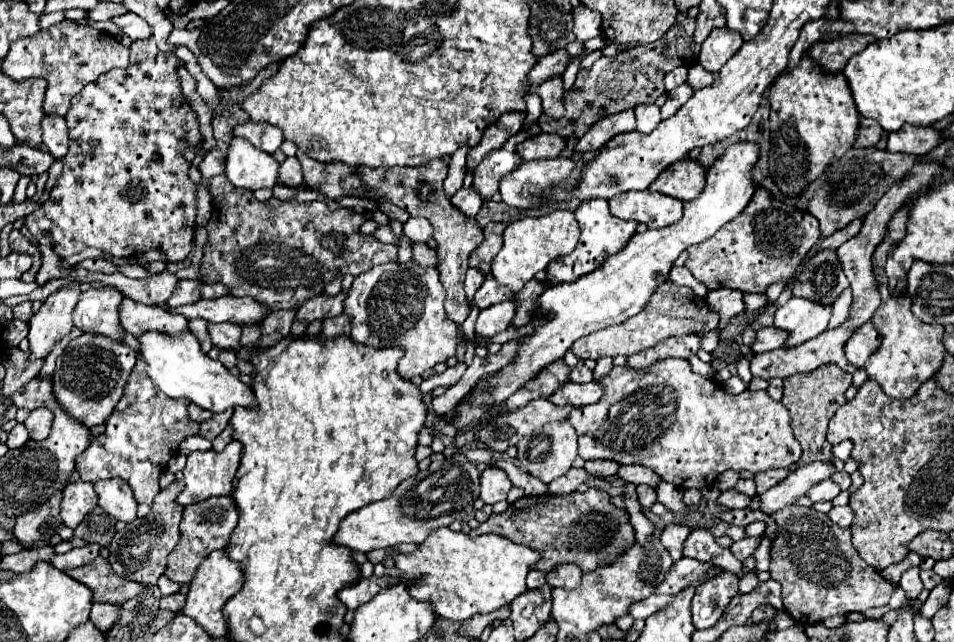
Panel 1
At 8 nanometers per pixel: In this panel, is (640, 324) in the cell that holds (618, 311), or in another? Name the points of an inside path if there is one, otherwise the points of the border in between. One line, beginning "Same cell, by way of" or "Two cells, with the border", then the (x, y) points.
Two cells, with the border (587, 336), (608, 326), (622, 324), (628, 318), (636, 316), (636, 314), (639, 314), (644, 309), (644, 306), (650, 301), (652, 294), (658, 289)

